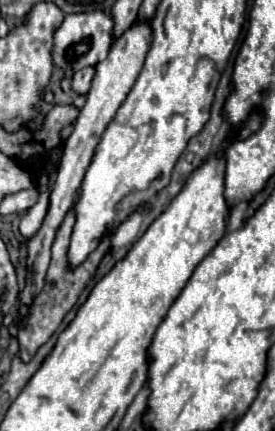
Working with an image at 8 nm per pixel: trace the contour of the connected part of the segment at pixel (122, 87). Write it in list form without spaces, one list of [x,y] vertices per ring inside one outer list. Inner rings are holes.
[[[150,20],[144,22],[144,26],[136,26],[136,22],[112,44],[106,60],[96,64],[96,76],[92,82],[92,88],[88,92],[88,102],[86,106],[80,110],[80,116],[74,124],[72,134],[68,136],[68,140],[64,142],[64,154],[62,154],[62,164],[58,168],[58,178],[54,184],[54,190],[50,194],[50,206],[48,206],[48,214],[46,220],[40,228],[40,232],[30,240],[28,244],[28,278],[26,278],[26,288],[20,294],[20,314],[22,318],[26,316],[26,308],[30,306],[32,298],[42,290],[44,286],[44,274],[46,268],[50,264],[50,246],[54,242],[54,234],[60,226],[60,222],[64,220],[68,208],[72,206],[72,196],[76,192],[76,188],[82,184],[82,178],[88,170],[88,162],[92,162],[92,154],[100,142],[100,134],[104,134],[104,130],[108,128],[108,122],[112,122],[112,118],[116,116],[116,110],[122,106],[124,98],[128,96],[128,92],[132,90],[142,66],[144,66],[144,58],[148,54],[148,42],[152,42],[152,26]]]

